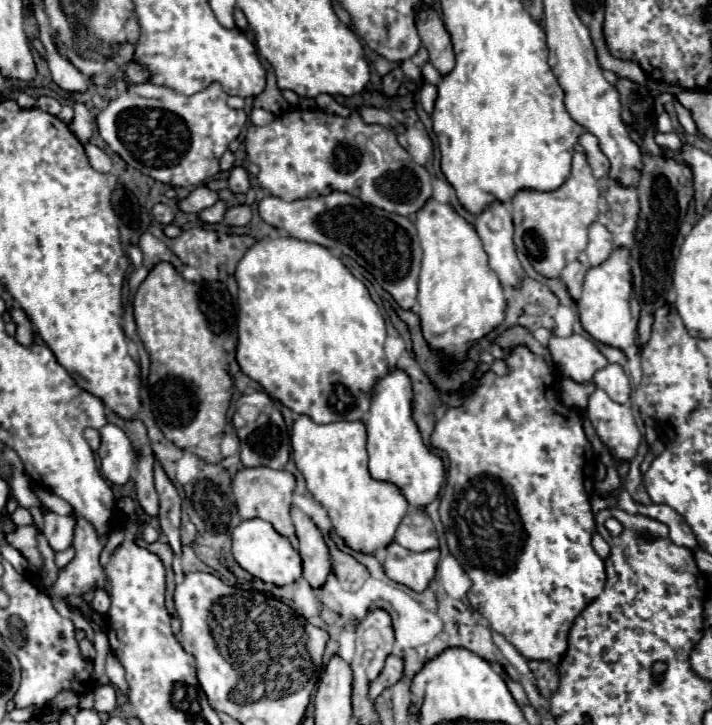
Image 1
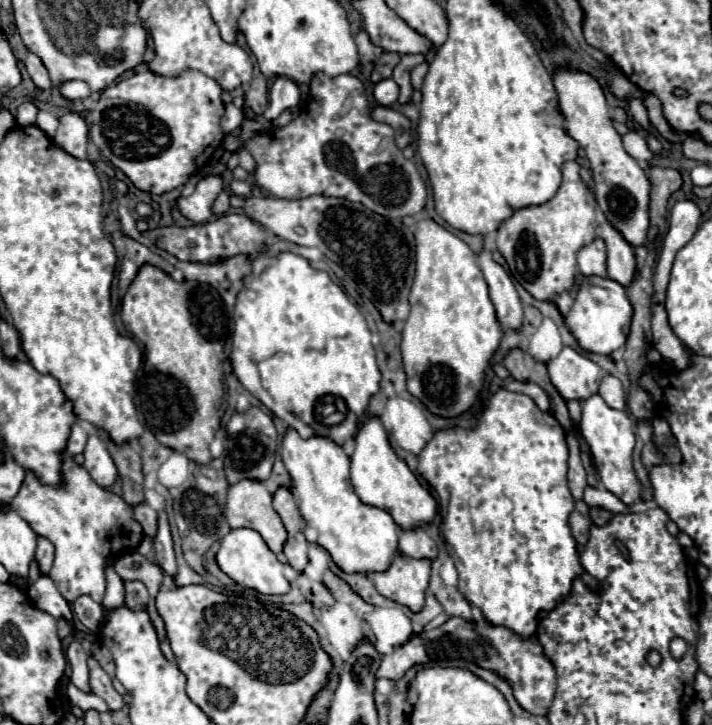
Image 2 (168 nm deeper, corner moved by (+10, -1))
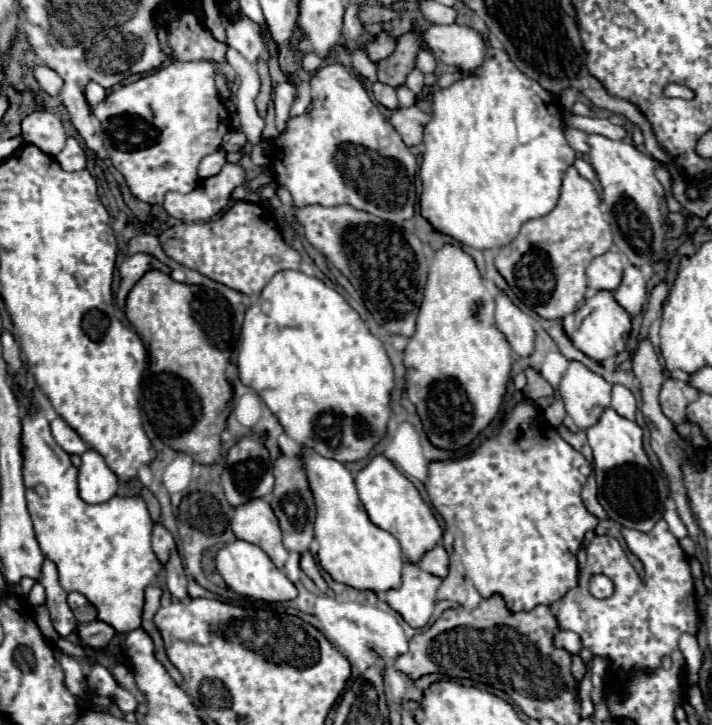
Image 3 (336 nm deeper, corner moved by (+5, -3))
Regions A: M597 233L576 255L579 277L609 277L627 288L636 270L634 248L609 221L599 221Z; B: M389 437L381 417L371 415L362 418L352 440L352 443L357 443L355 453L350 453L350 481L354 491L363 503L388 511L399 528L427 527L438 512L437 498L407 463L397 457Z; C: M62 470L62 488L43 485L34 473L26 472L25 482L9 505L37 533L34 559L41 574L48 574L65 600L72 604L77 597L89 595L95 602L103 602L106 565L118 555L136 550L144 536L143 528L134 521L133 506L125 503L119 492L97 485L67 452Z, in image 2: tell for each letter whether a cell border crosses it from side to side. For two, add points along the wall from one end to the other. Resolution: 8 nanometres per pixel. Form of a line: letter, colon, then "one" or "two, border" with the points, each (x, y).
A: two, border (598, 233), (605, 246), (605, 267), (608, 276)
B: one
C: two, border (38, 536), (44, 536), (54, 546), (53, 560), (48, 573)

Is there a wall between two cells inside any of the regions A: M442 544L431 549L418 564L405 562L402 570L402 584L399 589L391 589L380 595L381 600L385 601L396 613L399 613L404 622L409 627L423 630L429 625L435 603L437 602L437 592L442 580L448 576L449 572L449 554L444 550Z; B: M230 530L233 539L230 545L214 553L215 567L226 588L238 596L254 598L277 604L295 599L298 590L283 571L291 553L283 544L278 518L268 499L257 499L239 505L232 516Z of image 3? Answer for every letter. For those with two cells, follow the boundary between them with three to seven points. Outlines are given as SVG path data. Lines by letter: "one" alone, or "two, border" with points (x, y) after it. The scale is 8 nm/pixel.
A: two, border (417, 566), (434, 574), (441, 580)
B: two, border (233, 539), (239, 538), (256, 544), (282, 569)

